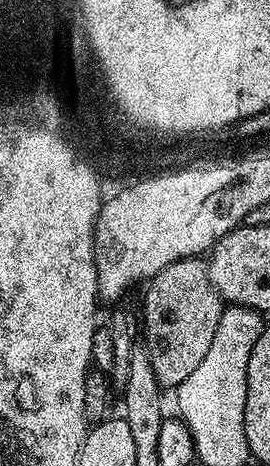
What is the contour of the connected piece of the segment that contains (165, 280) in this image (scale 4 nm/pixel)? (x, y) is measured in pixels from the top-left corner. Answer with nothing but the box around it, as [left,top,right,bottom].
[141,257,224,388]

